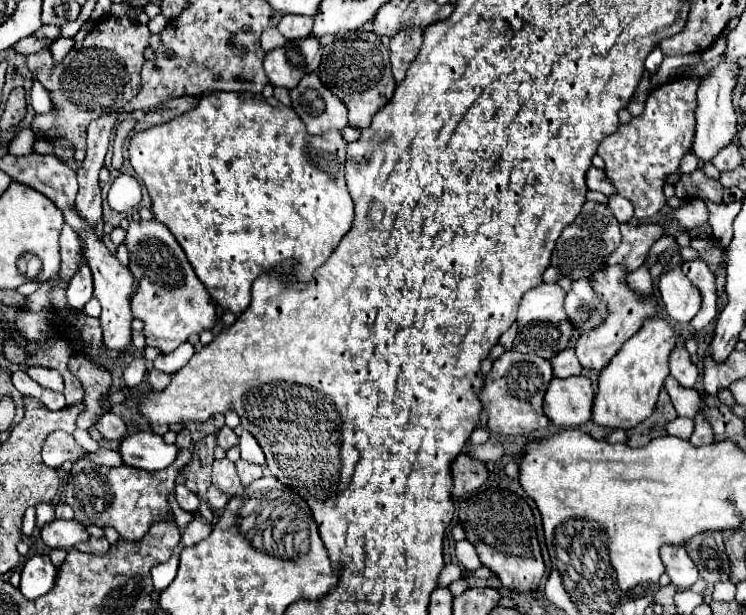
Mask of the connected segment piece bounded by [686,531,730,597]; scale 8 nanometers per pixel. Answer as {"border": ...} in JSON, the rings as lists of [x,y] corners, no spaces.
{"border":[[[704,531],[700,535],[694,535],[686,543],[686,551],[688,551],[688,557],[694,561],[694,565],[698,567],[700,577],[708,583],[706,591],[702,595],[710,597],[714,583],[728,581],[728,573],[730,573],[728,555],[726,555],[724,543],[722,543],[722,533]]]}

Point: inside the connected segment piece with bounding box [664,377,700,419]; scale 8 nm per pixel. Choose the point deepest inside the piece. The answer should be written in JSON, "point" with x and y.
{"point":[687,401]}

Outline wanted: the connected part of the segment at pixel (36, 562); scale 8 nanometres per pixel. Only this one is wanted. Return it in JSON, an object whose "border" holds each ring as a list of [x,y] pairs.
{"border":[[[32,555],[28,557],[24,569],[22,569],[22,581],[20,581],[20,591],[26,595],[26,599],[38,599],[46,595],[52,587],[54,581],[58,579],[58,567],[52,565],[48,555]]]}

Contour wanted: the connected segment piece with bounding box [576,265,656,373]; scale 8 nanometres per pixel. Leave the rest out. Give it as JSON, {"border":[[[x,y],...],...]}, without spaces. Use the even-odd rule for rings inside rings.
{"border":[[[618,265],[614,269],[604,267],[602,271],[594,273],[592,285],[598,291],[598,295],[608,303],[610,315],[606,321],[602,321],[598,325],[598,329],[594,329],[594,333],[588,333],[588,337],[580,337],[576,341],[576,355],[584,369],[594,369],[594,373],[600,373],[612,361],[612,357],[622,349],[622,345],[634,333],[638,333],[644,319],[650,315],[656,315],[656,303],[654,303],[654,299],[638,301],[638,297],[634,297],[634,293],[630,293],[630,289],[626,287],[626,269],[622,269]]]}

